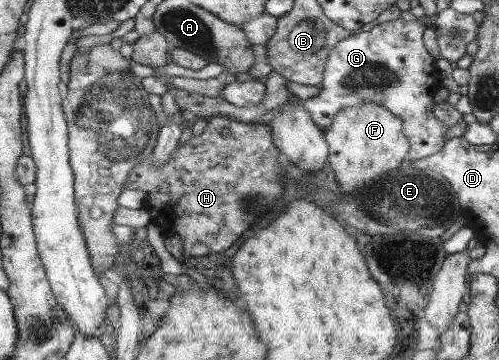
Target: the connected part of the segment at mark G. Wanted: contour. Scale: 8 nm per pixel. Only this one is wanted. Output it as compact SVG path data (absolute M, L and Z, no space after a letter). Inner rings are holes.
M399 17L375 25L368 31L358 30L335 44L326 60L318 94L301 101L315 125L324 129L343 108L373 101L402 119L403 134L410 141L409 162L439 152L443 148L441 136L445 128L431 114L431 98L437 76L431 74L433 60L423 48L423 30L425 24L421 20L405 21Z

